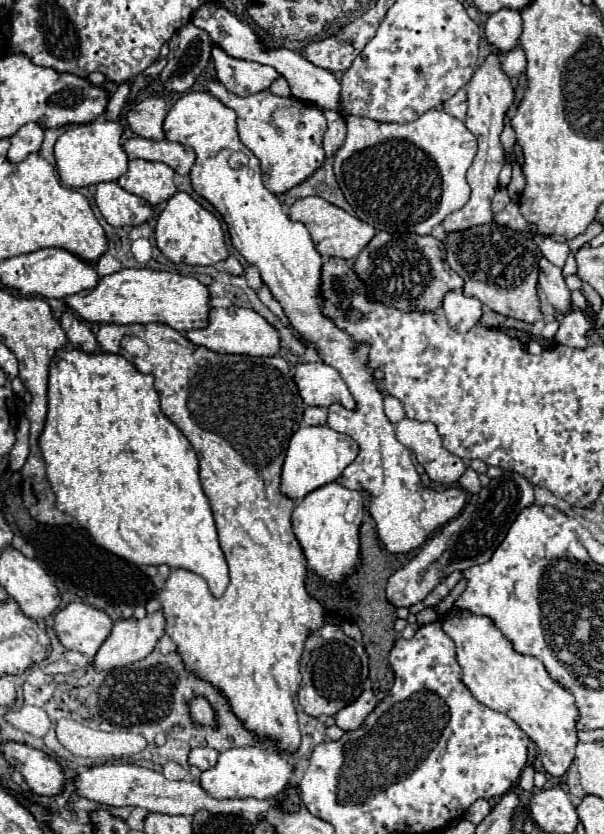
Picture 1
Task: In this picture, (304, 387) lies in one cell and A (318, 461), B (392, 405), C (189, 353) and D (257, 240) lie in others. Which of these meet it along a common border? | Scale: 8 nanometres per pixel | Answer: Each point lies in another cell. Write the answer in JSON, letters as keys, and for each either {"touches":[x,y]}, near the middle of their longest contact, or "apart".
{"A":"apart","B":"apart","C":{"touches":[297,388]},"D":{"touches":[346,384]}}

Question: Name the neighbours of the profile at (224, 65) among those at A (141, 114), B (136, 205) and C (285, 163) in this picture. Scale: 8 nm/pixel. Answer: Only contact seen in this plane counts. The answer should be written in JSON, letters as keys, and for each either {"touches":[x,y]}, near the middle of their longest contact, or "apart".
{"A":"apart","B":"apart","C":{"touches":[234,92]}}

